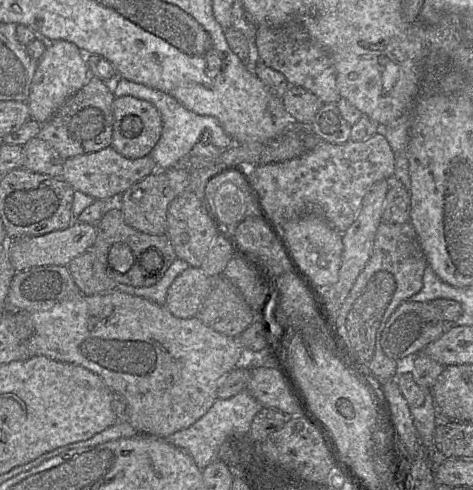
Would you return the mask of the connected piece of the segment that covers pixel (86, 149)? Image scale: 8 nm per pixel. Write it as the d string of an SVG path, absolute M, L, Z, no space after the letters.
M89 77L80 90L41 124L37 137L47 142L64 160L109 147L112 144L114 99L115 96L105 81Z

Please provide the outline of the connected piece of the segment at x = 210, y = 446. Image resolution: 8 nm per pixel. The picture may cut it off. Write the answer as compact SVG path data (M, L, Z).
M247 390L229 399L217 398L211 408L194 424L165 439L189 454L201 471L215 461L225 461L229 464L229 461L249 448L252 421L263 408Z

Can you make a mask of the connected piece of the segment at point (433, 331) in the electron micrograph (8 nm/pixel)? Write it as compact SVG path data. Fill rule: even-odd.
M406 301L402 303L390 316L381 335L381 347L384 354L400 361L408 356L416 356L430 343L437 340L447 329L452 328L450 323L440 321L440 314L430 303Z

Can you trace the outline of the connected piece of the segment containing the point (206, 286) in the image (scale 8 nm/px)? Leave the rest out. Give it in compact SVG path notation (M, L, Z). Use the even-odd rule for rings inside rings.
M187 268L169 286L164 307L177 318L196 317L210 289L211 279L201 268Z

